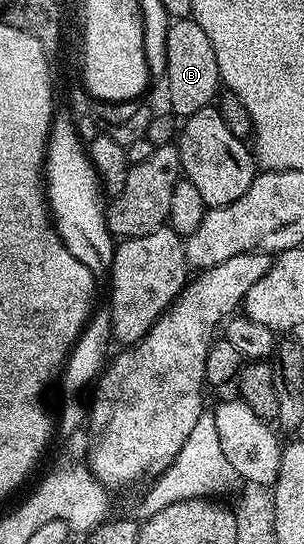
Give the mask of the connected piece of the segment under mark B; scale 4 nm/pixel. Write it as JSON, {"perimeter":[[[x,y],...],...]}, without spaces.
{"perimeter":[[[192,19],[174,20],[167,31],[166,43],[167,61],[163,83],[169,92],[168,108],[181,119],[195,115],[195,111],[200,109],[210,108],[222,83],[215,47],[211,47],[211,39],[207,39],[203,27],[199,27],[199,23]]]}

